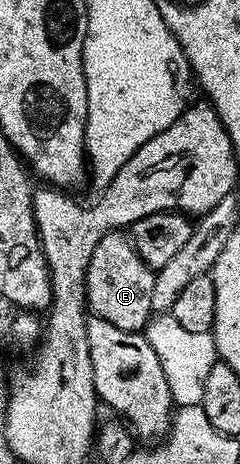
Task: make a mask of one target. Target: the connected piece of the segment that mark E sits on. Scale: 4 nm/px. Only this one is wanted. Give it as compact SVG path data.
M112 229L97 241L87 266L87 305L91 315L117 325L117 329L142 332L153 318L153 281L155 271L137 253L122 230Z

